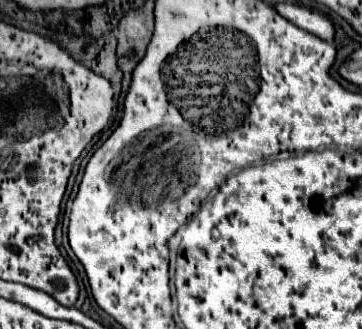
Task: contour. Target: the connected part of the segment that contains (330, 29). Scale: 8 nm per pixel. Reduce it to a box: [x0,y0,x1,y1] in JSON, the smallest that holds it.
[274,4,334,42]

